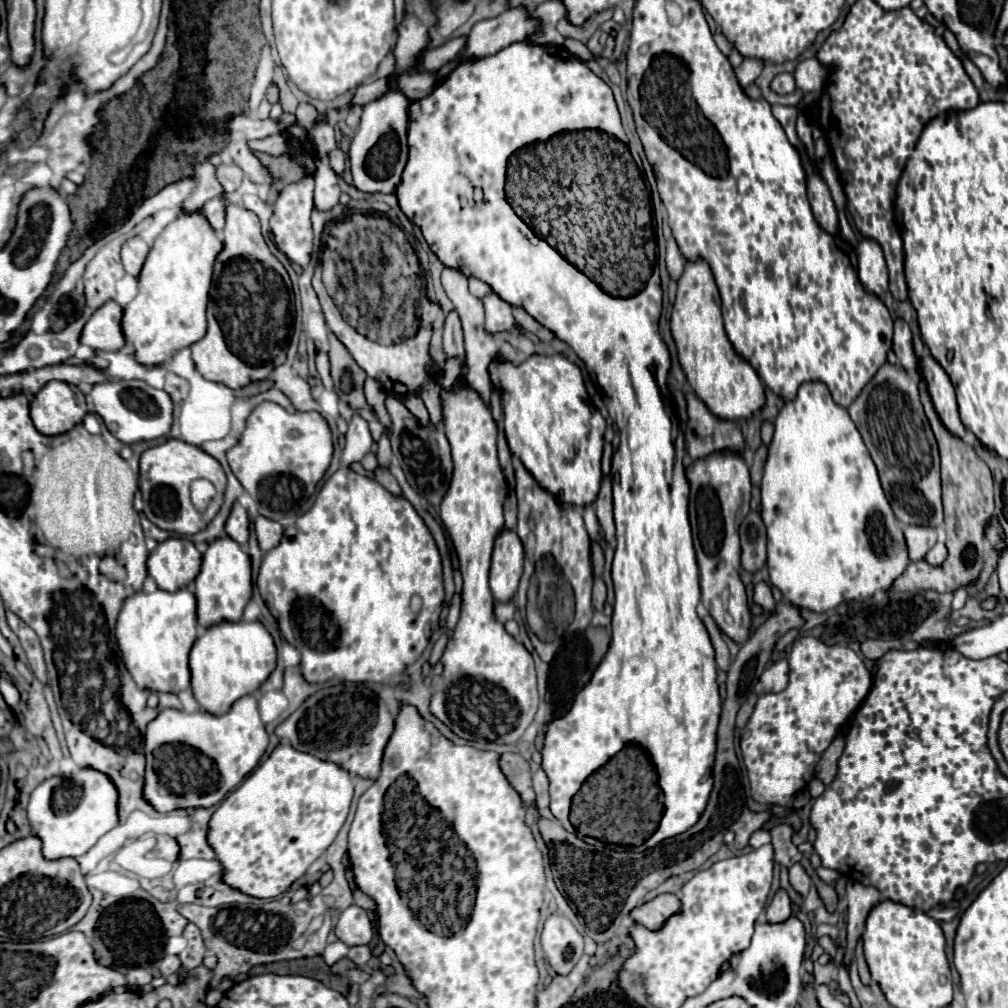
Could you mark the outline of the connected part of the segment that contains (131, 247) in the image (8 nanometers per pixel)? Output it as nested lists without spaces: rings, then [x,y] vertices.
[[[139,236],[129,238],[121,248],[121,260],[123,260],[125,272],[131,274],[133,278],[137,278],[141,268],[143,268],[143,262],[145,262],[147,254],[149,254],[149,248]]]

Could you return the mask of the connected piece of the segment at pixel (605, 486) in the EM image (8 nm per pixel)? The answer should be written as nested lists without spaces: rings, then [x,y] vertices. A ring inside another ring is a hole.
[[[603,476],[601,492],[599,492],[595,504],[597,504],[597,516],[599,516],[599,524],[603,528],[605,540],[611,542],[613,536],[615,536],[615,524],[613,524],[613,498],[611,498],[611,480],[609,480],[609,476]]]

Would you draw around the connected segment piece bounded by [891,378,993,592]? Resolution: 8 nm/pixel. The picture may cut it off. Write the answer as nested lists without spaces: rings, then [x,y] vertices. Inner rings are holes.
[[[921,378],[921,402],[927,414],[927,420],[933,428],[933,434],[939,444],[941,454],[941,482],[943,482],[943,506],[945,506],[945,524],[947,524],[947,548],[949,556],[943,566],[917,566],[911,562],[909,568],[893,582],[893,592],[921,592],[921,590],[935,590],[935,592],[955,592],[959,586],[967,586],[973,582],[983,566],[985,550],[983,550],[983,530],[993,518],[993,480],[987,464],[975,454],[971,446],[963,440],[953,436],[939,420],[933,402],[927,392],[927,384]]]

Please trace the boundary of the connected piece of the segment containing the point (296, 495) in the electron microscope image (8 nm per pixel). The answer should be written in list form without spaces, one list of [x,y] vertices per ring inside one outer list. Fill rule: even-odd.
[[[261,402],[251,412],[241,440],[227,452],[229,466],[231,466],[233,474],[239,478],[239,482],[243,484],[243,488],[253,498],[257,512],[261,516],[277,520],[277,522],[295,518],[299,514],[303,502],[307,502],[313,496],[319,480],[327,472],[331,458],[333,458],[333,442],[331,442],[331,428],[329,428],[327,420],[319,412],[293,412],[291,414],[275,402]],[[293,430],[297,430],[301,436],[291,438],[289,432],[293,432]]]

